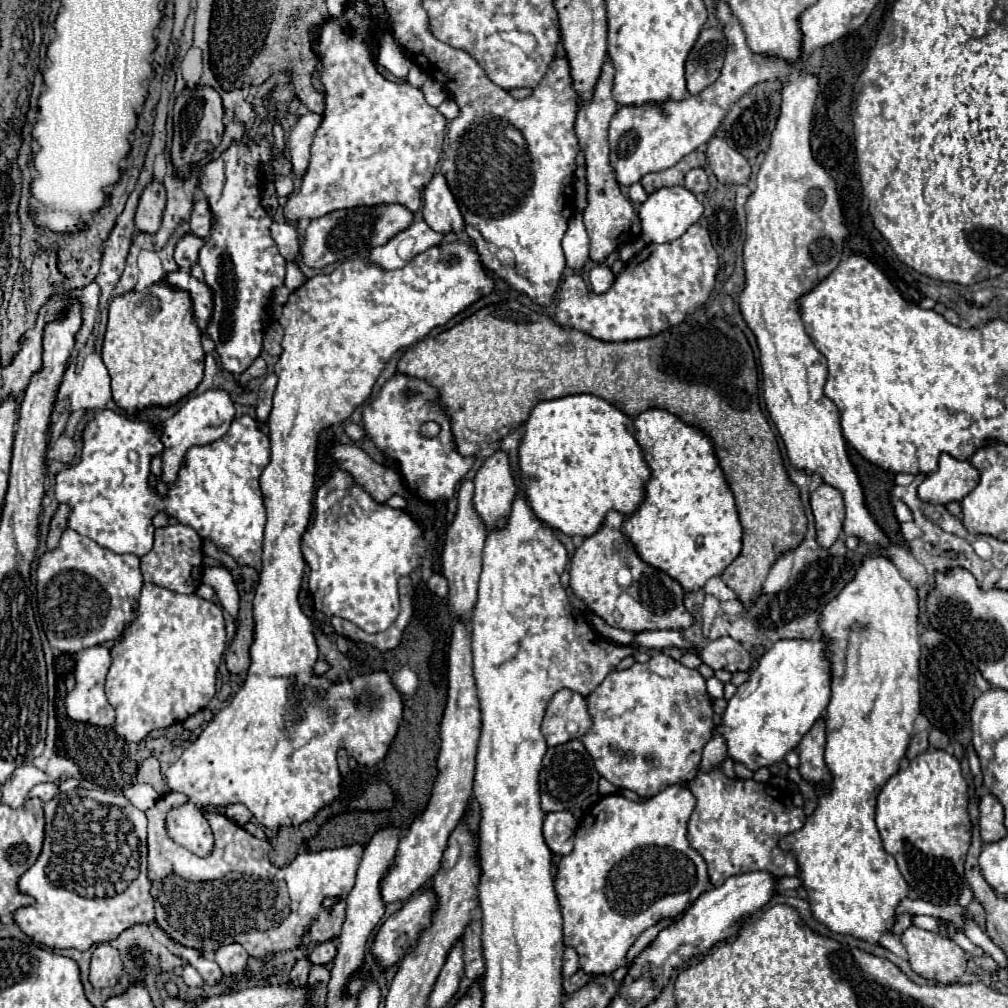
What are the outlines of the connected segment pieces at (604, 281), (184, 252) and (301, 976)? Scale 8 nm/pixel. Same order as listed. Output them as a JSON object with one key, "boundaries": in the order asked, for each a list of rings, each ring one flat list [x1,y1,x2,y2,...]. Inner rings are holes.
{"boundaries":[[[597,264,597,266,589,272,589,280,591,280,593,292,595,292,595,294,603,294,605,290,609,290,609,286,611,286,613,280,615,280,615,276,613,276,613,272,611,272,609,266]],[[185,234,177,246,175,246,175,252,173,252,173,258,177,262,179,268,191,268,195,262,197,262,197,254,199,254,199,248,203,246,203,238,197,238,193,234]],[[297,960,295,966,291,968,289,972,289,982,287,984,293,984,293,986,305,986,307,984,307,978,309,978,309,972,311,972,311,962,309,960]]]}

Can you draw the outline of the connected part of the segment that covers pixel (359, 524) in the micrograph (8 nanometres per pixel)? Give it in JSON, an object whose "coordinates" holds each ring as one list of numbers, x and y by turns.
{"coordinates":[[337,470,317,492,315,498,317,520,309,524,309,530,303,536,303,556,309,564,309,590,315,596,315,610,329,616,345,618,357,624,361,630,375,634,387,630,399,614,399,576,411,574,425,556,423,532,417,522,403,510,389,508,387,504,375,502,363,488,355,486,351,476,343,470]]}

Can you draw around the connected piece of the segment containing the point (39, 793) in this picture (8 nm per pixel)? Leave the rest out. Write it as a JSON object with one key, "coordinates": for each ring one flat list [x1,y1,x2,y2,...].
{"coordinates":[[43,782,33,786,33,790,29,792,29,796,37,796,43,802,49,802,51,798,55,798,59,794,59,782]]}

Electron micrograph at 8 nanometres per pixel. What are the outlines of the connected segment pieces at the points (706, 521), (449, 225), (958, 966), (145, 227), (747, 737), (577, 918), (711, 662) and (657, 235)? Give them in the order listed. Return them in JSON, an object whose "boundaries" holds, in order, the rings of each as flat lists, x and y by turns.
{"boundaries":[[[651,408,637,416,635,438,643,450,645,462,651,470,651,478,645,482,645,498,639,508,625,518,623,534,633,542,639,558,649,566,663,570,667,576,677,580,685,592,697,592,703,584,723,574,723,570,741,552,741,522,735,508,735,498,725,482,725,476,717,464,713,444,701,430,683,424,677,416,667,410]],[[437,172,423,190,423,218,433,230,443,234,451,230,459,232,465,226,455,196,441,172]],[[911,926,909,930,901,934,901,942,905,944,909,952,909,964,913,972,917,972,919,976,927,980,935,980,939,984,961,984,963,982,963,976,967,970,967,956,965,956,965,950,959,948,953,940,933,934,929,930,917,928,917,926]],[[151,180,139,198,139,206,137,206,137,214,135,214,137,230,153,234,153,230,157,230,157,226,161,226,161,214,165,210,165,200,167,200,167,196,165,196,163,182]],[[819,636,813,640,777,640,759,660,759,666,751,672,749,680,741,684,723,714,723,726,717,728,727,740,729,758,743,762,751,770,771,766,781,762,783,756,797,748,801,738,811,730,811,726,821,718,823,710,831,698,831,660,827,658,827,648,831,640]],[[673,784,643,804,631,802,621,794,603,796,579,820,575,848,557,864,555,890,563,914,565,946,577,950,581,970,587,974,609,974,623,966,629,946,645,928,685,912,707,890,707,864,687,840,687,820,693,808,695,796,691,790,683,784]],[[721,636,705,644,699,656,713,670,725,668,727,672,739,672,739,670,749,670,751,666,749,652,741,646,741,642,733,640,731,636]],[[673,186,673,188,661,188,657,192,653,192,639,208,639,220,641,220,641,228,643,228,643,240,649,242,671,242,675,238,679,238,691,224,695,224,703,214,703,204,695,198,695,194,691,194,689,190,685,190,685,186]]]}

